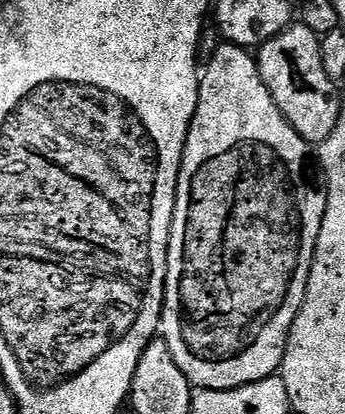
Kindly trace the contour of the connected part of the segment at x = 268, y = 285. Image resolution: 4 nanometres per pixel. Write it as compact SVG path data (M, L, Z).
M221 44L212 54L208 67L203 67L200 76L198 108L192 117L192 127L186 140L184 162L180 165L180 179L176 189L176 211L172 221L172 231L168 241L168 271L164 289L164 317L162 336L174 356L174 364L182 368L193 387L202 390L229 390L242 388L246 384L266 380L275 375L284 364L284 353L288 343L288 333L306 300L306 284L310 280L310 268L318 244L318 236L324 219L324 209L328 203L322 189L322 178L318 173L310 143L302 140L298 132L284 119L278 104L270 96L260 75L260 63L247 49L231 44Z

